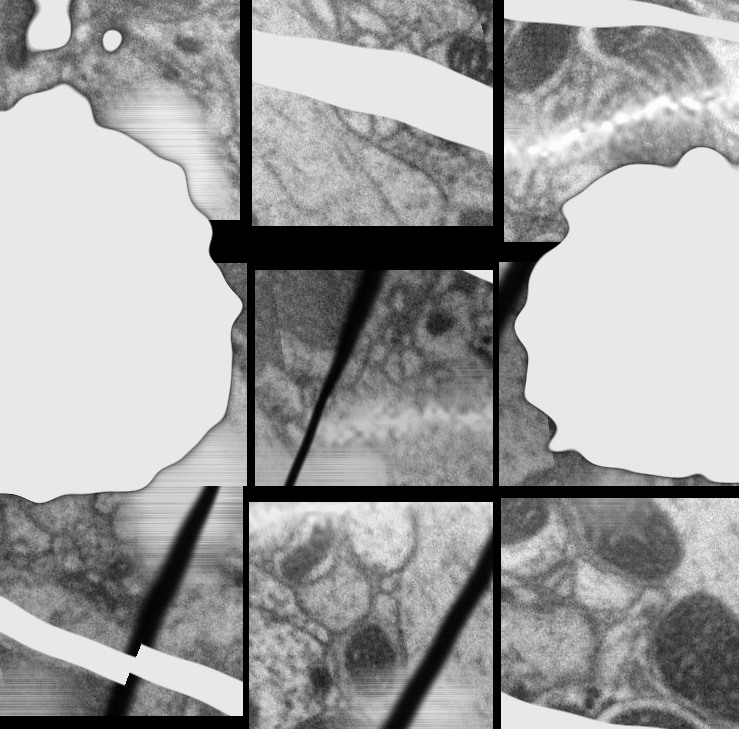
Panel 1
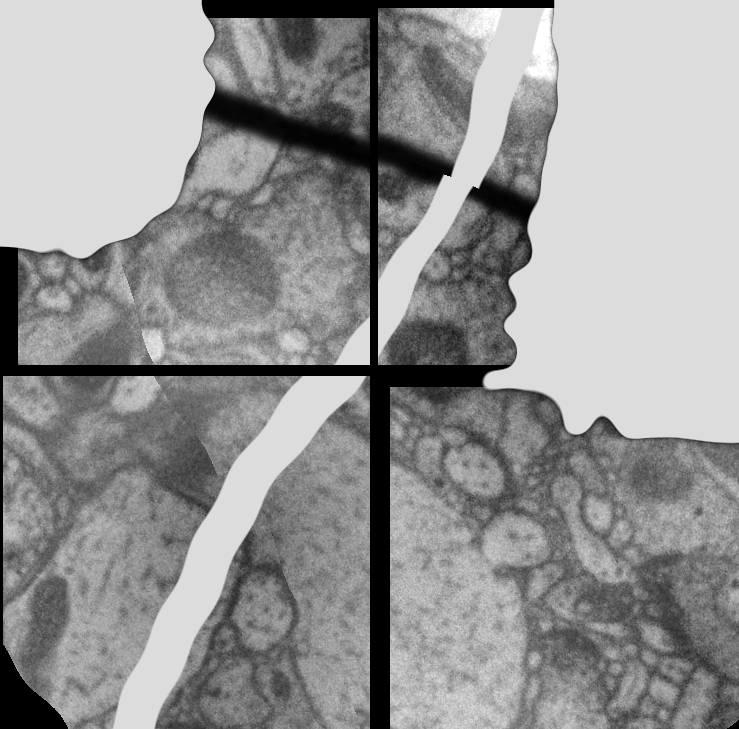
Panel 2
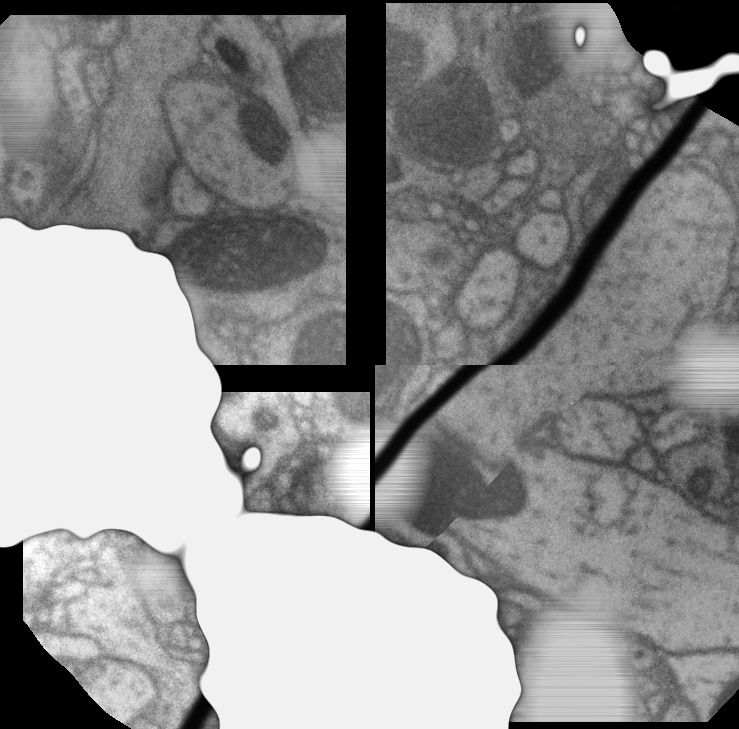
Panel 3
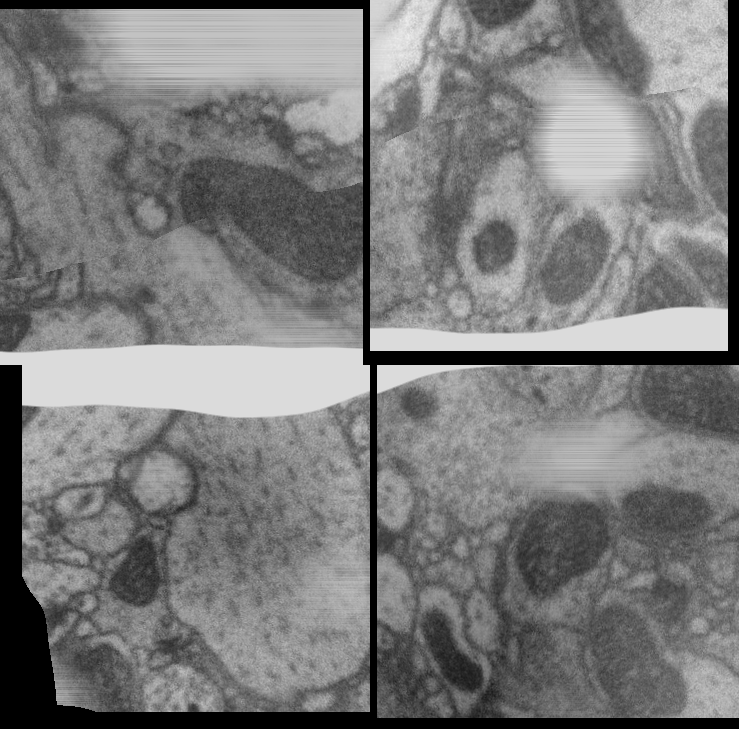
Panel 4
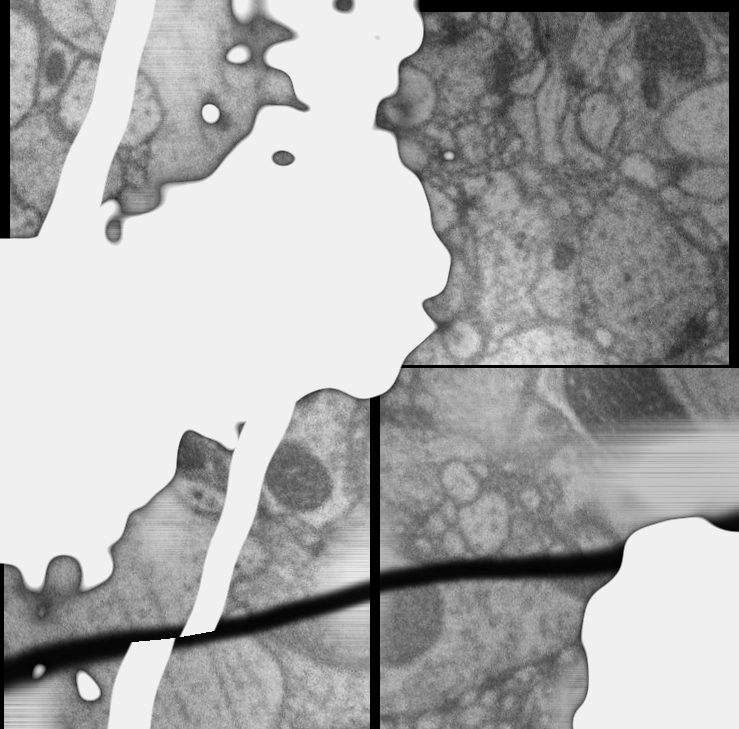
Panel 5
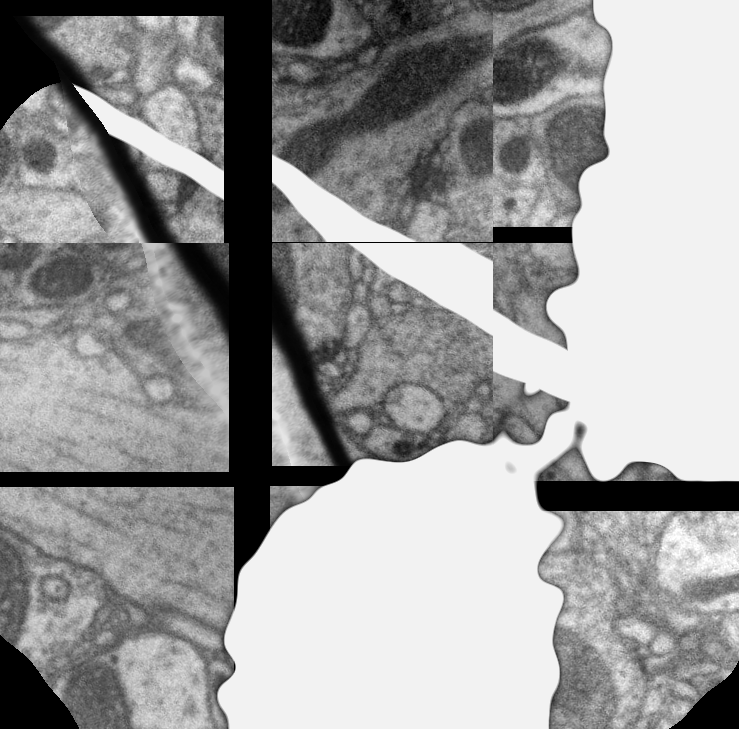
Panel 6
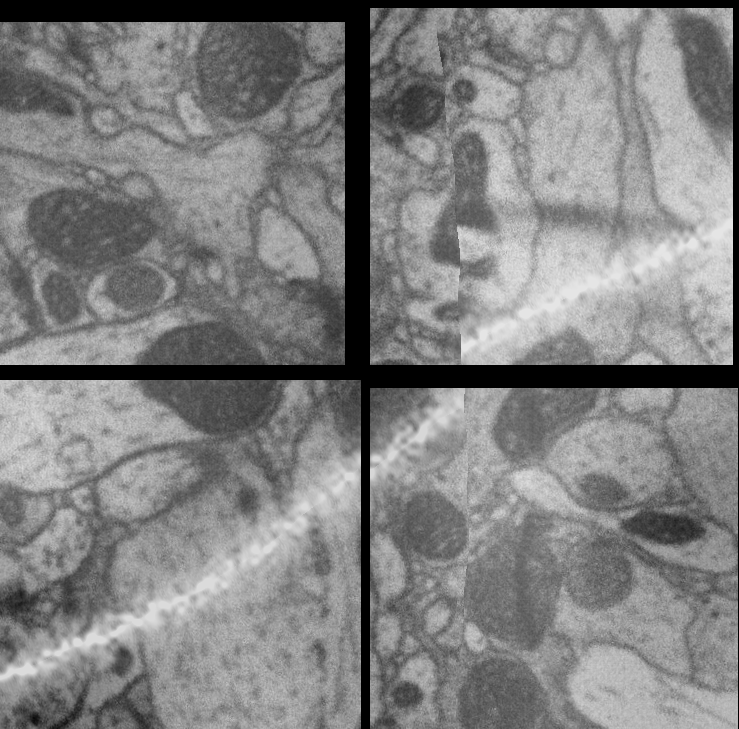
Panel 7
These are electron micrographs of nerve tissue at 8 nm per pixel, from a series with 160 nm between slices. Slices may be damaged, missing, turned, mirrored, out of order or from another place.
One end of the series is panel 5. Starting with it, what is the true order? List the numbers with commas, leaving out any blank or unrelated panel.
5, 6, 1, 4, 2, 3, 7

